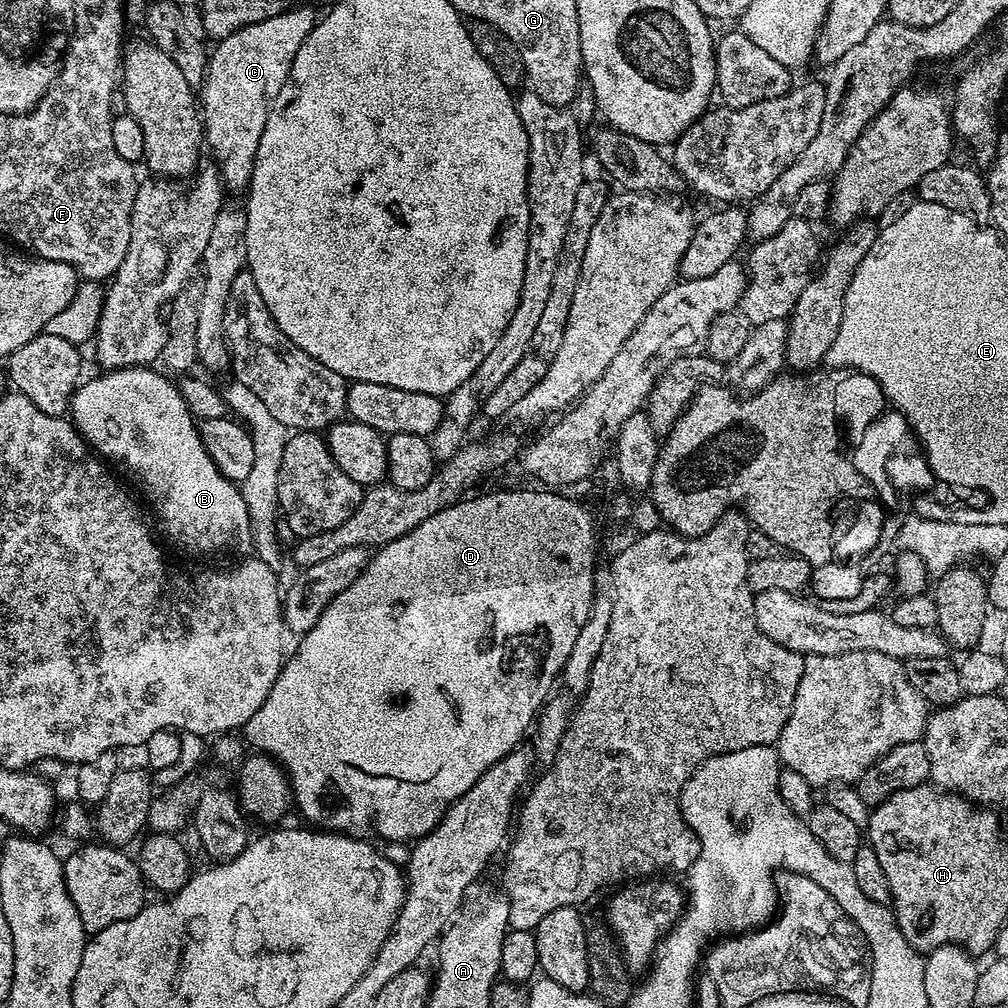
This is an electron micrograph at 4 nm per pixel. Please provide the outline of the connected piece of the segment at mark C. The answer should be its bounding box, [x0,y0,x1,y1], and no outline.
[198,6,317,193]

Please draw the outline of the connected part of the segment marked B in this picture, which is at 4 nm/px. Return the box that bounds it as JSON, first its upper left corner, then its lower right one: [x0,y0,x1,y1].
[72,366,252,552]

